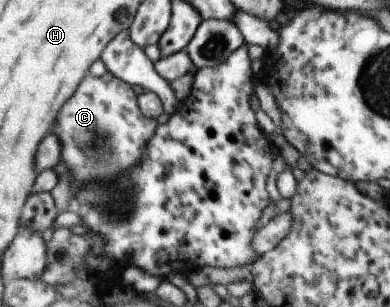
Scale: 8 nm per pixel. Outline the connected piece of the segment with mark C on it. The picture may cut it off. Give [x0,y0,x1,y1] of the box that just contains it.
[57,72,156,188]

